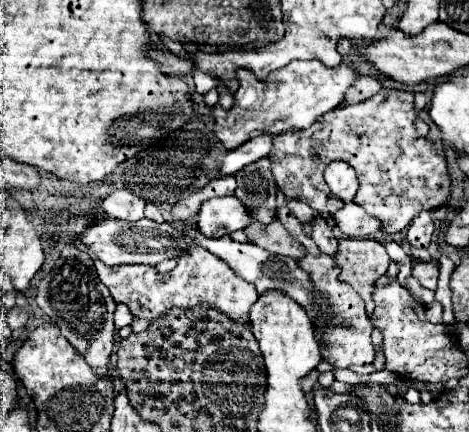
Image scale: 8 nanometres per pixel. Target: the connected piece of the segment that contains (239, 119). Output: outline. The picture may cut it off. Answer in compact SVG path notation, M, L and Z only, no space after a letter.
M340 40L338 52L342 54L342 64L336 68L326 68L318 60L294 60L288 66L270 72L266 82L256 80L248 70L240 70L240 88L234 94L232 108L228 112L218 104L212 108L214 136L226 150L236 150L240 144L248 142L250 136L278 136L280 132L310 128L322 114L340 104L346 88L358 78L354 66L348 66L354 60L354 44L350 40Z

